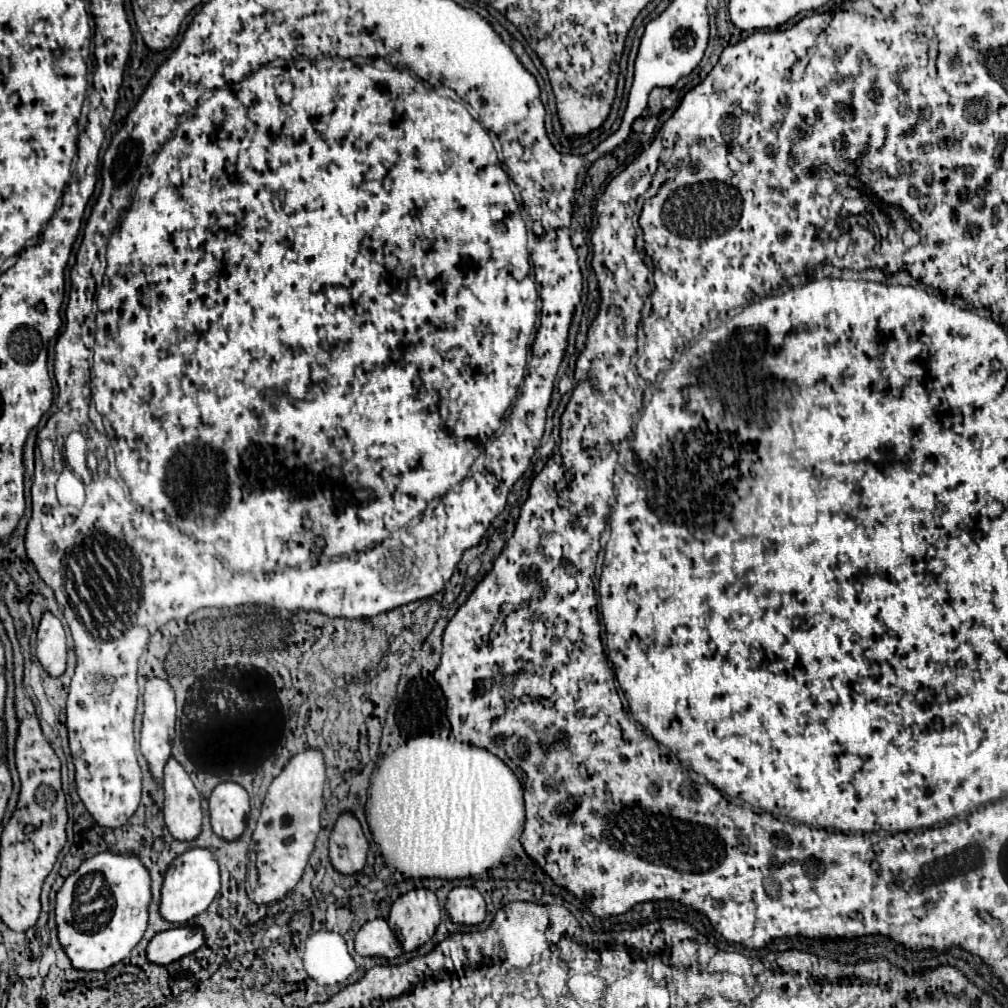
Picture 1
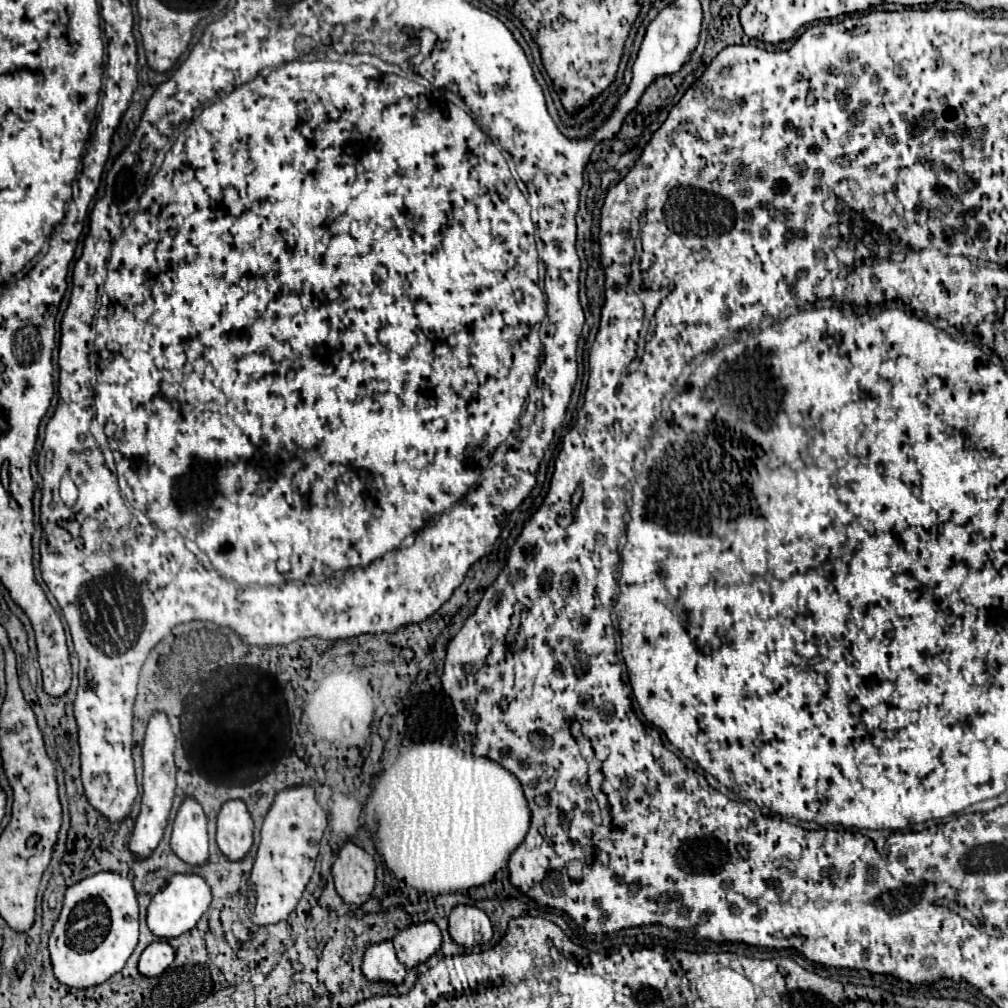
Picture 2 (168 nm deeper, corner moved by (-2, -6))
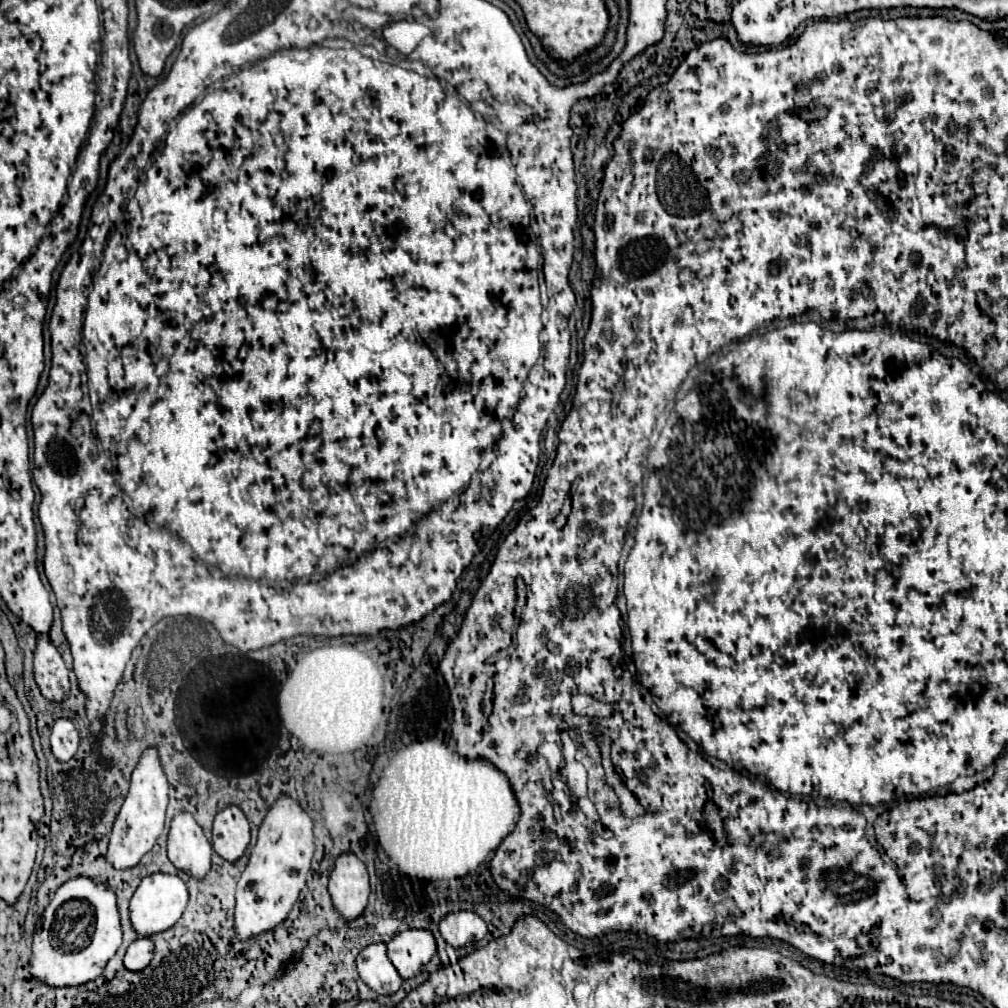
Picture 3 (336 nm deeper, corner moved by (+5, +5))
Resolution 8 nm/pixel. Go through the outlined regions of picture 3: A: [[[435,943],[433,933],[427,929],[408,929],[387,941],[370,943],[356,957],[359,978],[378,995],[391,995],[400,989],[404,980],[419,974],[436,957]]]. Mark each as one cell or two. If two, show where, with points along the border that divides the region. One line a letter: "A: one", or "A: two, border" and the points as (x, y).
A: two, border (386, 941), (386, 955), (396, 971), (404, 979)

